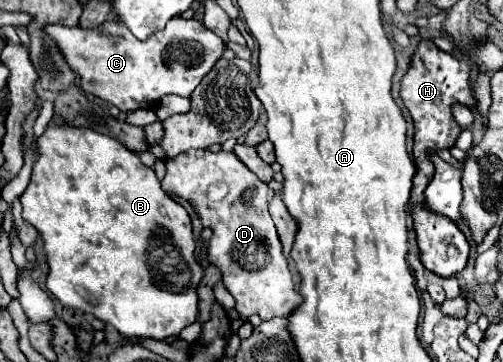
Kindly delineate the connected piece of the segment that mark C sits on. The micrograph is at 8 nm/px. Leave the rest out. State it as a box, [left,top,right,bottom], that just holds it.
[45,17,227,113]

